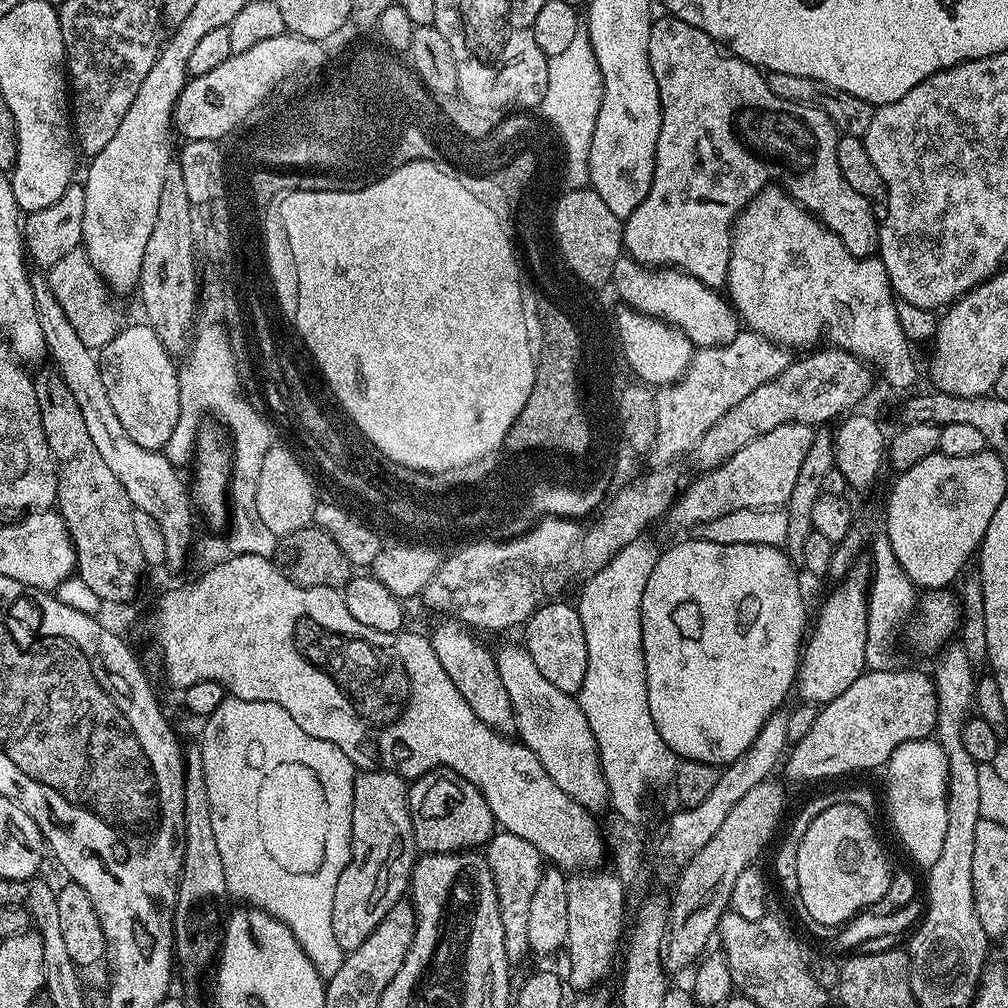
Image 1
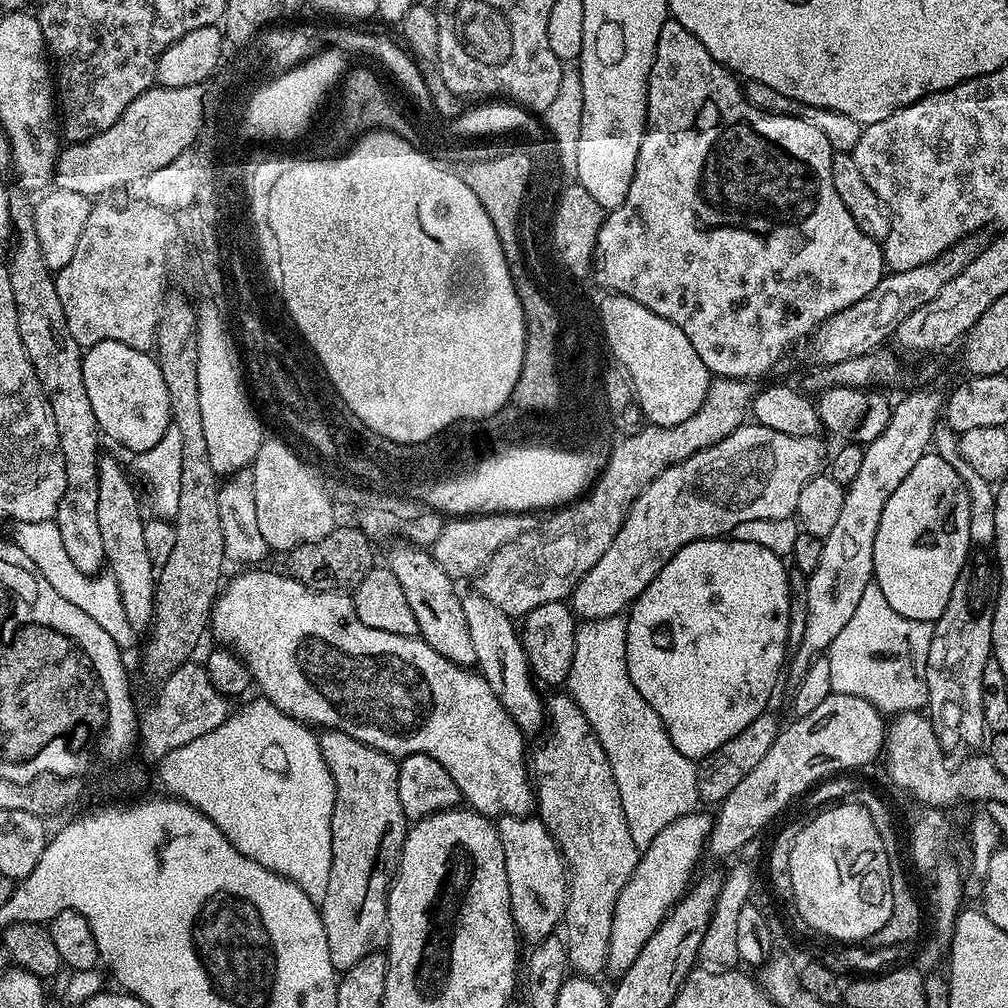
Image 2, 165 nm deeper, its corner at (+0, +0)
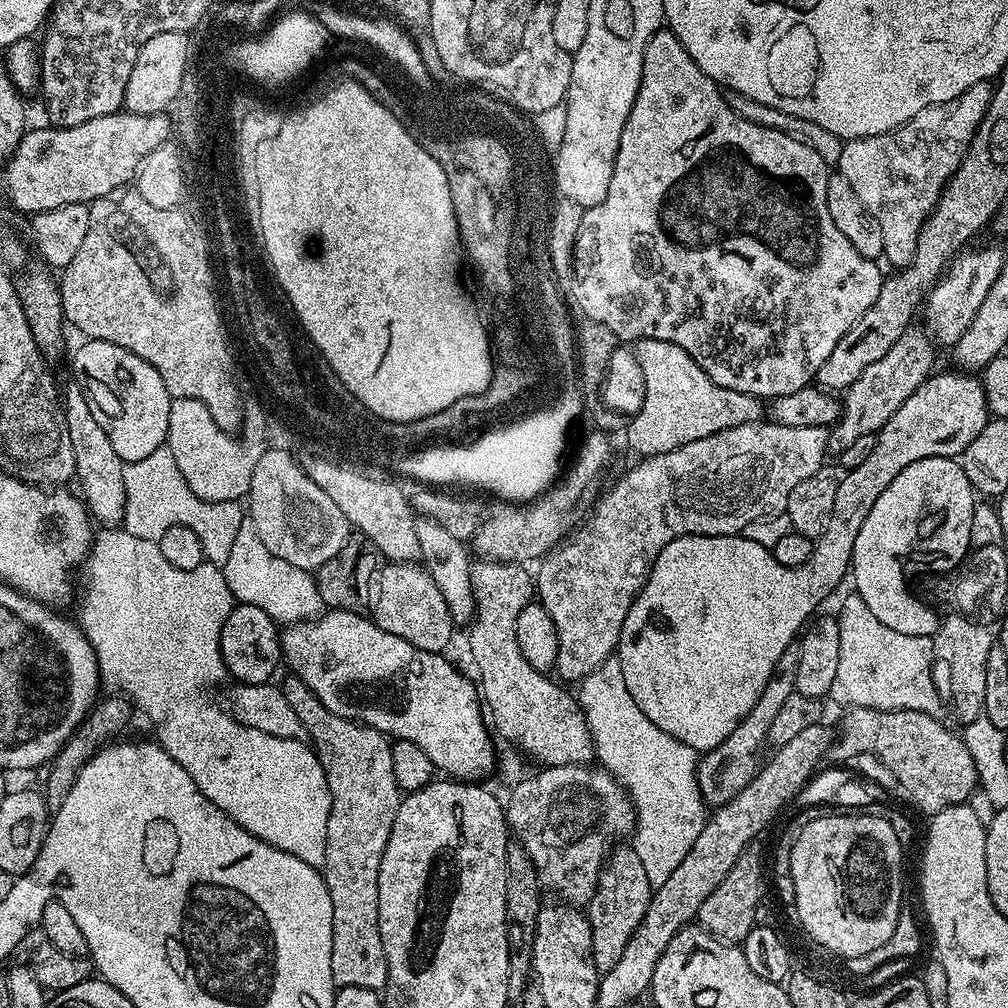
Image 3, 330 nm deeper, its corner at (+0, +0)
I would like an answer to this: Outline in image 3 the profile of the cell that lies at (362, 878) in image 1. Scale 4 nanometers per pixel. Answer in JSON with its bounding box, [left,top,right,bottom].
[282,675,402,992]

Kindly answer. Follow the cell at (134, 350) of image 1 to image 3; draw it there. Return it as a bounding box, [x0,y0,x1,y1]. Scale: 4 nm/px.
[72,339,171,464]

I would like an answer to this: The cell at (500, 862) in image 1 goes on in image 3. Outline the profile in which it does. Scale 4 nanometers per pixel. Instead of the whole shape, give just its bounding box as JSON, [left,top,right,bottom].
[504,764,636,906]

